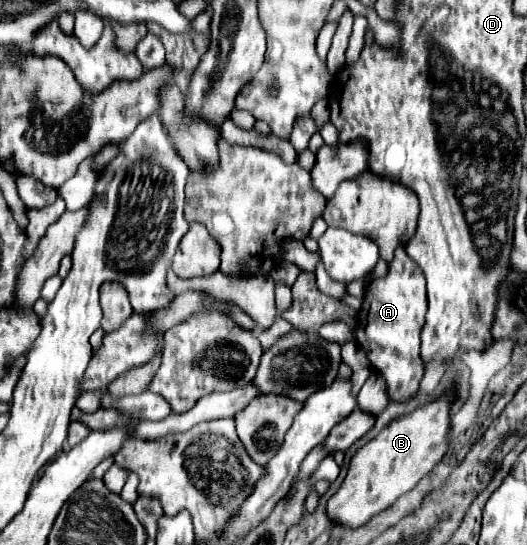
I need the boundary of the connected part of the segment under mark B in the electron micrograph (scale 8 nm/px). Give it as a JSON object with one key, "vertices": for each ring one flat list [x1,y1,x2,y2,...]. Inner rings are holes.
{"vertices":[[455,391,435,403,427,403,409,415,391,421,375,439,363,445,349,463,347,477,339,491,329,499,327,513,343,527,361,527,371,517,393,505,403,493,411,491,427,473,431,473,449,449,451,415,449,407,455,401]]}

